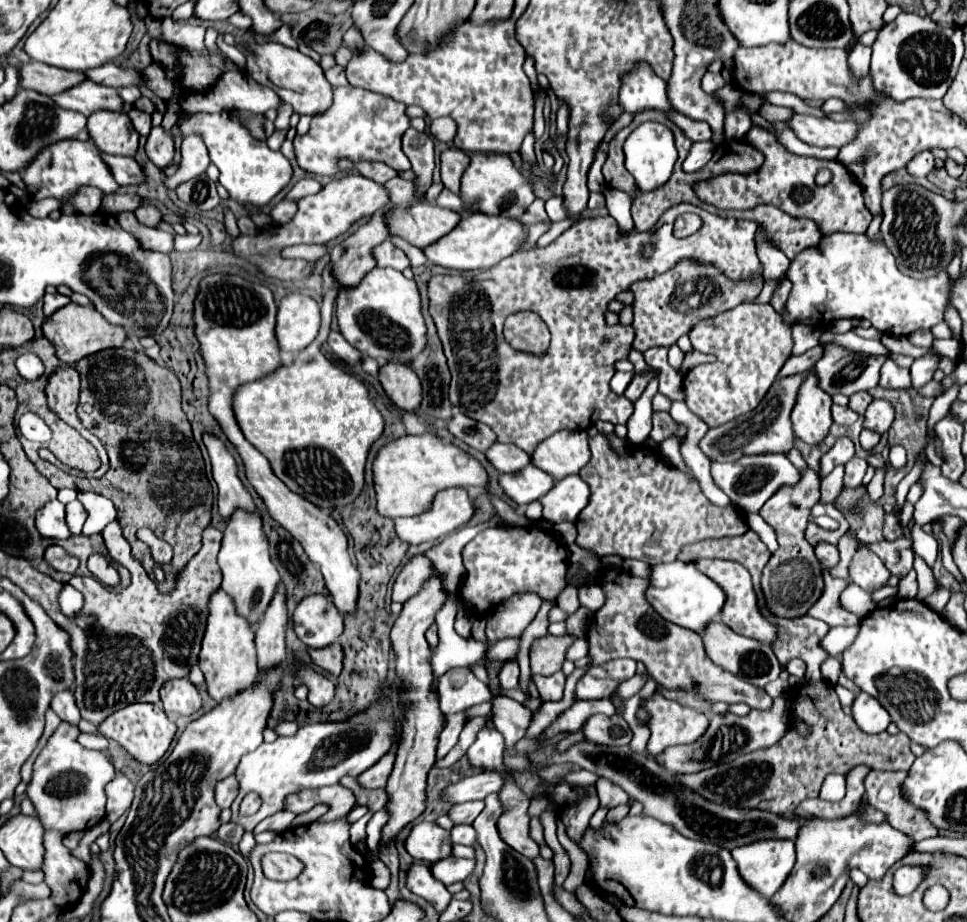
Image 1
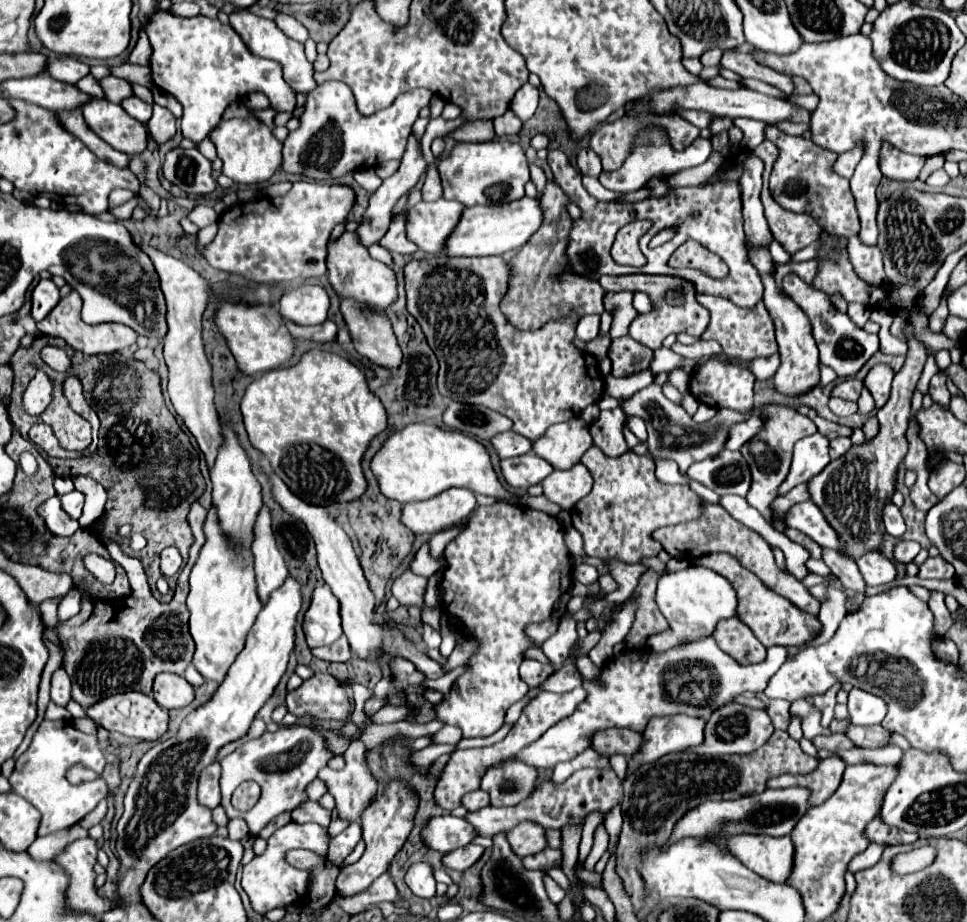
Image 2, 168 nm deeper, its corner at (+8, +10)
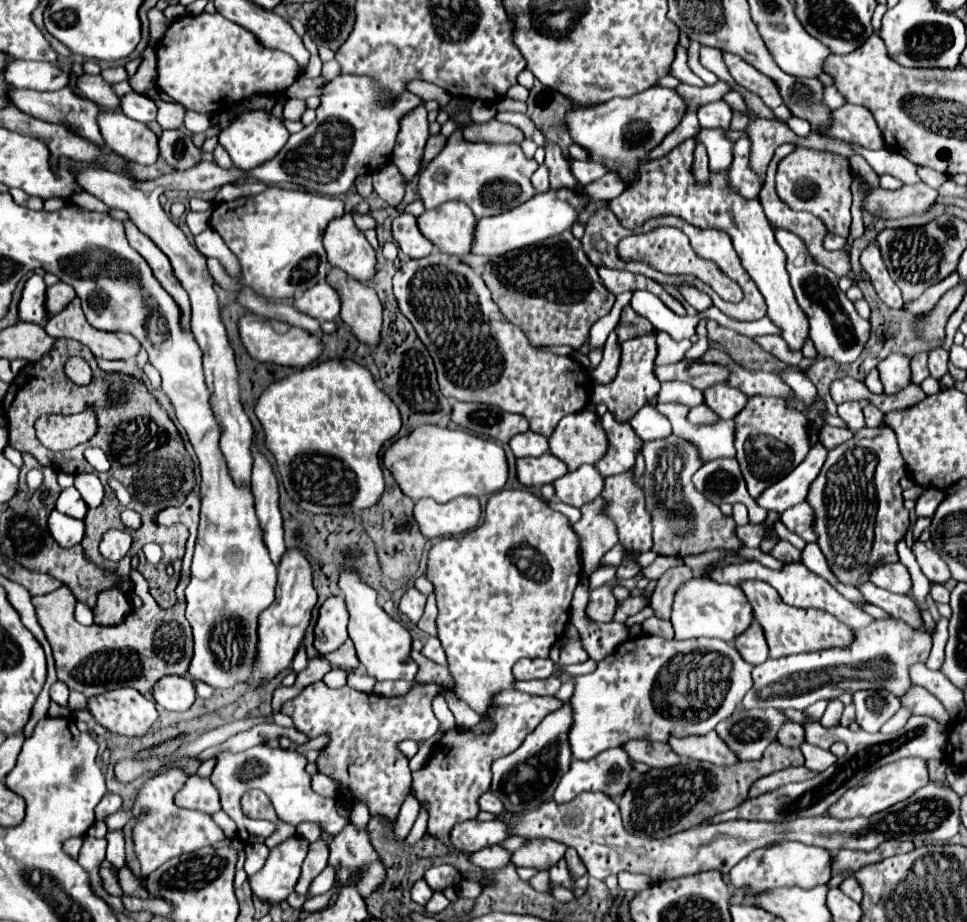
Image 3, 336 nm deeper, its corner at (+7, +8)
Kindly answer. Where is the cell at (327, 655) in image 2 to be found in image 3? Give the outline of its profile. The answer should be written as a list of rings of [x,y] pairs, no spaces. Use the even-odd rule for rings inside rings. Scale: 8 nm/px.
[[[347,639],[337,651],[325,655],[325,659],[331,661],[333,665],[337,665],[337,667],[343,667],[343,669],[357,669],[359,667],[359,659],[353,651],[353,641],[351,639]]]

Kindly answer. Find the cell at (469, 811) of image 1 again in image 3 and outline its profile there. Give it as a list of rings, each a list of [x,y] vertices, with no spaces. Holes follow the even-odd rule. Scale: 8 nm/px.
[[[487,791],[487,793],[479,799],[479,805],[481,805],[481,811],[489,811],[489,813],[493,813],[493,815],[501,815],[501,813],[505,811],[503,803],[501,803],[491,791]]]

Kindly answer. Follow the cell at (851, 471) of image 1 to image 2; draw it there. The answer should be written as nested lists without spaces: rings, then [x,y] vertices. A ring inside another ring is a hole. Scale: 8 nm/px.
[[[838,437],[834,441],[830,441],[830,457],[836,459],[836,457],[842,457],[844,453],[848,453],[848,449],[852,447],[850,439],[848,437]]]

